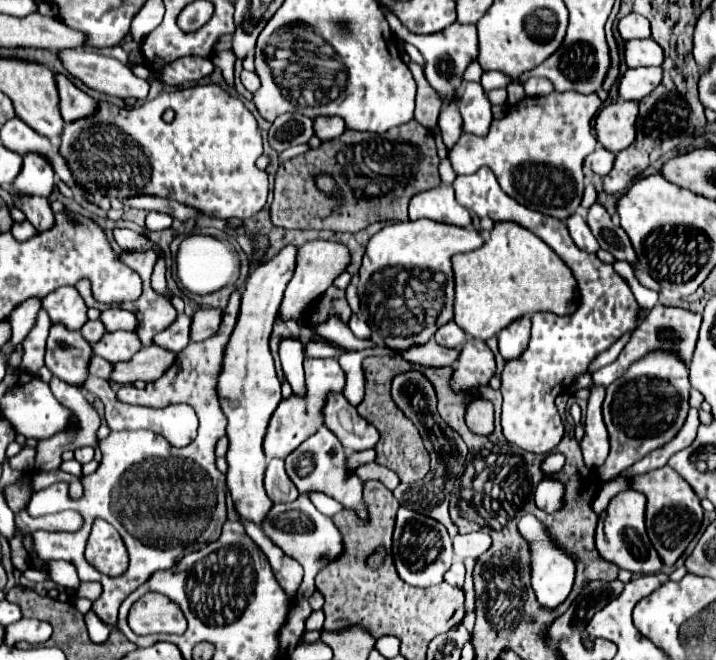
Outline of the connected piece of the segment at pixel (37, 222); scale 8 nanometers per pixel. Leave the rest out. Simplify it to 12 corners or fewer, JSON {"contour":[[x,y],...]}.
{"contour":[[14,195],[14,207],[24,211],[36,231],[54,225],[48,199]]}

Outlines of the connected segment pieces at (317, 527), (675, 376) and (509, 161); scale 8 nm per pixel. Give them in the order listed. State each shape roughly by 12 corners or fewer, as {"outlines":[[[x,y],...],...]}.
{"outlines":[[[306,495],[274,505],[262,531],[304,567],[298,599],[342,555],[342,535]],[[648,353],[606,389],[602,481],[676,437],[690,383]],[[598,95],[524,97],[450,149],[532,211],[568,219]]]}

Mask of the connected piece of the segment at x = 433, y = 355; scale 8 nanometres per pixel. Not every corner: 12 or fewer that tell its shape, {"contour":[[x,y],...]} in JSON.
{"contour":[[434,343],[396,351],[412,365],[450,367],[458,349]]}

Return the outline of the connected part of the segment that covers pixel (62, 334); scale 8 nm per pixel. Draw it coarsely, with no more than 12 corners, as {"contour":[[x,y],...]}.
{"contour":[[62,325],[50,327],[46,367],[82,387],[92,345]]}

